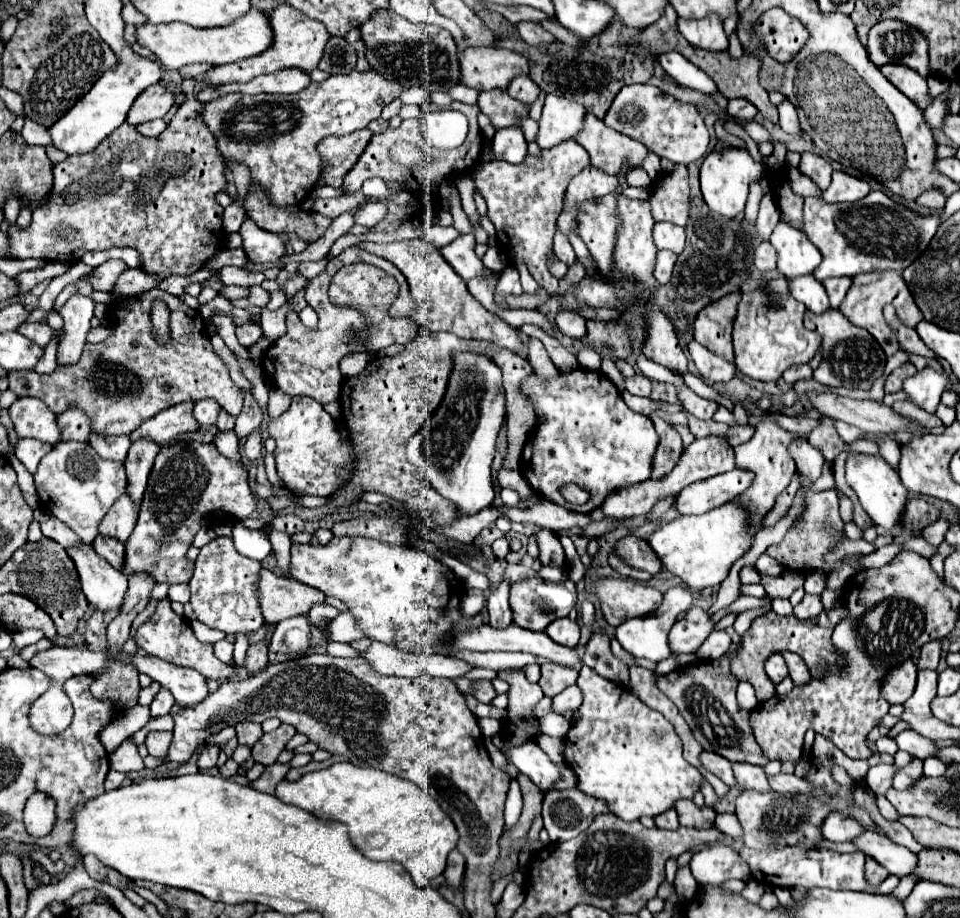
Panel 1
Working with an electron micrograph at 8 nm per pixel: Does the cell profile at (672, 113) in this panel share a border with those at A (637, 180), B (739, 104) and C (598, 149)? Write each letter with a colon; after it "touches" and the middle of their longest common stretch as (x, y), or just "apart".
A: apart
B: apart
C: touches (625, 134)

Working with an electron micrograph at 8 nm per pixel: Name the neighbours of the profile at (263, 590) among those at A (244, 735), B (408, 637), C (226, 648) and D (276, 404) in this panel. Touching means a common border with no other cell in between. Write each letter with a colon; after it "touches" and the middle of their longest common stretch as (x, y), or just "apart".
A: apart
B: touches (308, 585)
C: apart
D: apart

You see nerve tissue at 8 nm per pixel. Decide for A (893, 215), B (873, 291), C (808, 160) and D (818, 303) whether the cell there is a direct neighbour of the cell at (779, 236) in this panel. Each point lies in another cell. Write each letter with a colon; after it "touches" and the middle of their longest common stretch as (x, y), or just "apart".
A: touches (816, 248)
B: apart
C: apart
D: touches (800, 275)

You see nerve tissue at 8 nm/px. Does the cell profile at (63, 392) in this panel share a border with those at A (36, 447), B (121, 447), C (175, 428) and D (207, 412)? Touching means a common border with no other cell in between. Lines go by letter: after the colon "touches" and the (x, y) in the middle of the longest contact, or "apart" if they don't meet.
A: apart
B: touches (109, 435)
C: touches (160, 412)
D: touches (208, 399)

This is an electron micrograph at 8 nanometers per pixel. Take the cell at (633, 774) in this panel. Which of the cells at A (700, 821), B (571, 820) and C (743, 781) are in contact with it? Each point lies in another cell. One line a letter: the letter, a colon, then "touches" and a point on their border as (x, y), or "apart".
A: touches (680, 799)
B: touches (592, 797)
C: apart

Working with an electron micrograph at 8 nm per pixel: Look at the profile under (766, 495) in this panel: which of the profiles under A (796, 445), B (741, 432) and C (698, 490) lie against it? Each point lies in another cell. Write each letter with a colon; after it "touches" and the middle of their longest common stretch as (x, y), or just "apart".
A: touches (791, 456)
B: touches (749, 438)
C: touches (750, 483)

